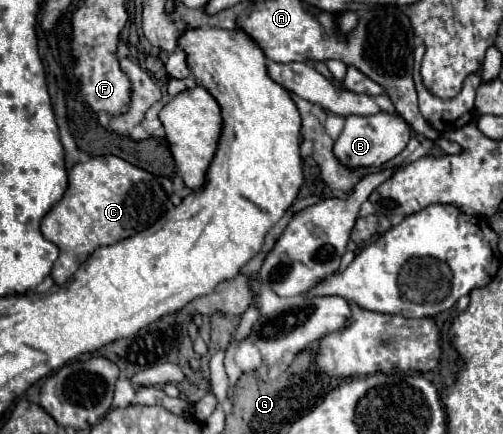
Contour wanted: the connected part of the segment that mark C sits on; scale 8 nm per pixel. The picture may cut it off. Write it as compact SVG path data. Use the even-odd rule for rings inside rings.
M111 154L75 163L66 157L69 186L63 198L41 220L43 238L59 248L59 258L51 270L55 284L65 284L95 248L115 244L153 226L167 212L171 194L165 178L153 176Z

